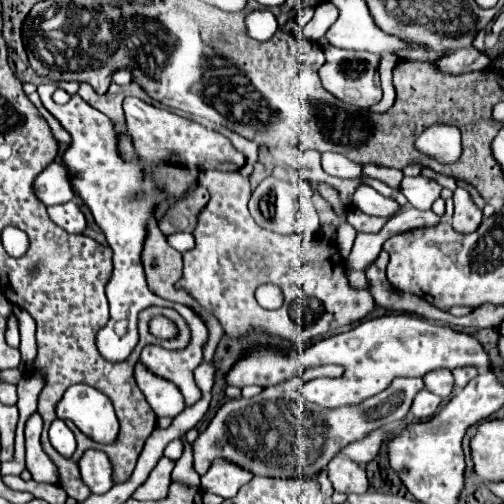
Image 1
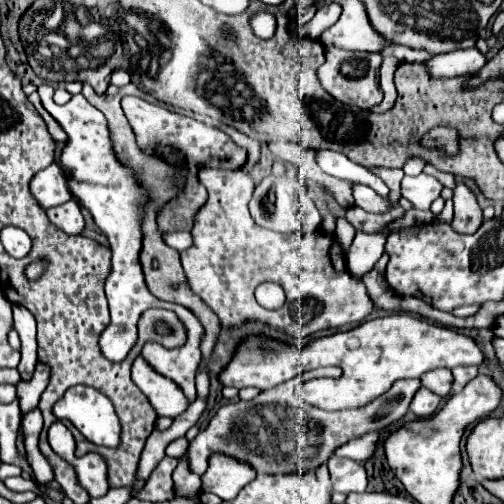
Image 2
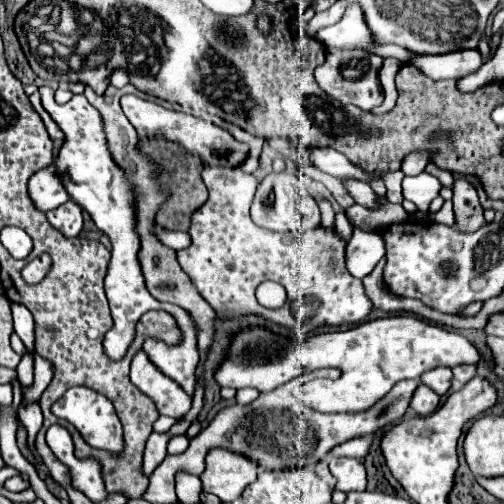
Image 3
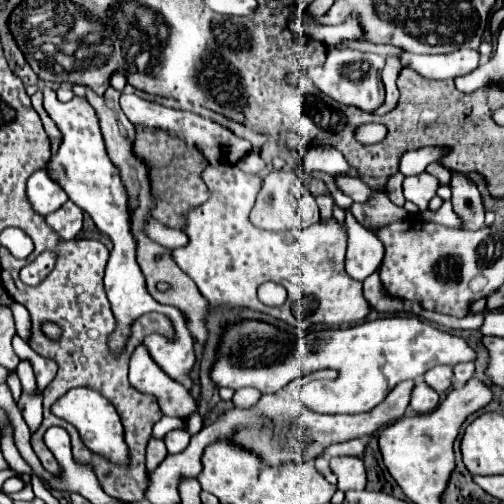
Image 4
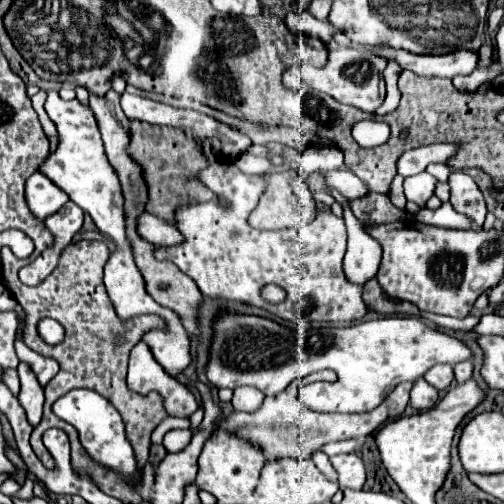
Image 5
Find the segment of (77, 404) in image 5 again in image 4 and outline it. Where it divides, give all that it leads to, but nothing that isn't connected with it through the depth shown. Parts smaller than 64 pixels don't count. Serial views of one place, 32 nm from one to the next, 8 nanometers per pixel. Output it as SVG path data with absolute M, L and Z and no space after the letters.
M72 388L68 394L64 394L62 398L58 398L52 406L52 412L70 422L78 432L80 438L84 442L84 446L90 448L90 452L102 456L104 460L108 460L110 464L118 464L118 466L130 466L130 452L128 452L128 444L124 440L124 426L120 422L120 416L116 412L116 408L98 392L90 390L90 388Z

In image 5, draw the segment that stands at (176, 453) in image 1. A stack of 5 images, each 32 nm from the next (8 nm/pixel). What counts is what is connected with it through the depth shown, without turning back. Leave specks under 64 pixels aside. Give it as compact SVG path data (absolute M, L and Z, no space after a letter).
M170 430L164 436L164 448L168 452L180 452L190 444L190 440L192 440L190 430Z

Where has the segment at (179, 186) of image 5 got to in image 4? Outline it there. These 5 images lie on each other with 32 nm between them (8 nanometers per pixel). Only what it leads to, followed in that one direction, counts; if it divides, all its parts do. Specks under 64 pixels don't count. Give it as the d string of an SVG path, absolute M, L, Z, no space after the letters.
M140 126L134 128L136 144L132 144L132 150L136 152L136 156L140 156L140 160L144 160L144 164L148 164L152 196L156 198L156 204L152 206L152 216L170 228L182 228L182 214L210 198L210 192L200 178L200 172L206 168L206 160L196 148L184 144L184 140L172 136L168 130Z

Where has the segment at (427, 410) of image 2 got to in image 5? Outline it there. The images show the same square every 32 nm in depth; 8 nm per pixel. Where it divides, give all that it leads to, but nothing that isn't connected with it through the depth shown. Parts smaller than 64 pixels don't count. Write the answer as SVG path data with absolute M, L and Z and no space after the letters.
M424 378L416 380L410 392L410 406L414 410L428 410L438 402L438 390L432 388Z

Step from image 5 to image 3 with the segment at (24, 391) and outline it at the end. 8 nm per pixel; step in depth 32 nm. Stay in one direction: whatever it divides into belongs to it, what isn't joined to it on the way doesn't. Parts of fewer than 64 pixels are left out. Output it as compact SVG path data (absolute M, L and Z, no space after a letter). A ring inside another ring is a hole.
M26 354L26 356L20 360L18 368L16 368L16 372L18 372L18 380L20 380L20 384L26 386L26 388L32 386L32 380L34 380L32 370L34 370L34 366L32 366L32 356ZM38 400L32 402L32 404L24 404L24 402L20 402L18 416L20 416L22 424L24 424L26 430L28 430L28 444L30 444L30 448L32 448L32 452L34 452L34 436L38 434L40 426L42 426L42 412L40 412L40 404L38 404Z

